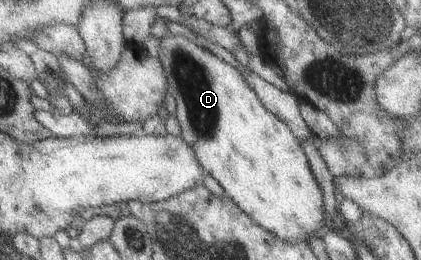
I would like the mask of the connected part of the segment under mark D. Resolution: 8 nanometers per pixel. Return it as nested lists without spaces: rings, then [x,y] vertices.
[[[167,34],[159,39],[158,62],[162,66],[167,89],[174,98],[175,116],[178,120],[182,139],[194,152],[202,170],[212,176],[224,190],[224,195],[236,204],[250,220],[278,240],[294,242],[310,236],[322,235],[324,210],[320,188],[310,174],[308,164],[298,140],[288,128],[268,112],[254,92],[246,86],[238,70],[220,60],[207,49],[197,46],[190,39],[178,34]]]

